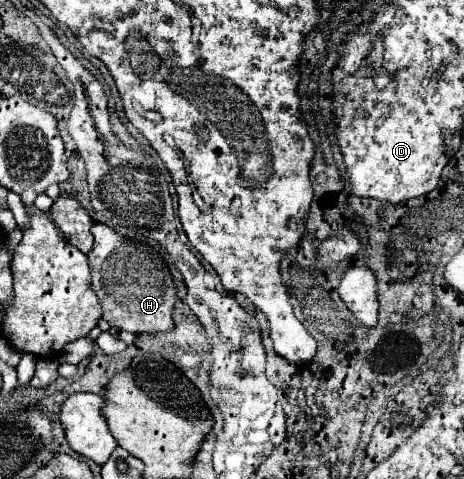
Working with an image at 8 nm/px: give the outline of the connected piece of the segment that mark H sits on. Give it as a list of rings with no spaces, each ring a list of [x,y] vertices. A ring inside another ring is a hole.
[[[104,224],[92,226],[94,246],[88,254],[92,270],[92,290],[102,304],[102,318],[116,328],[140,332],[166,332],[172,330],[172,306],[176,304],[176,290],[172,276],[152,248],[128,240]]]

